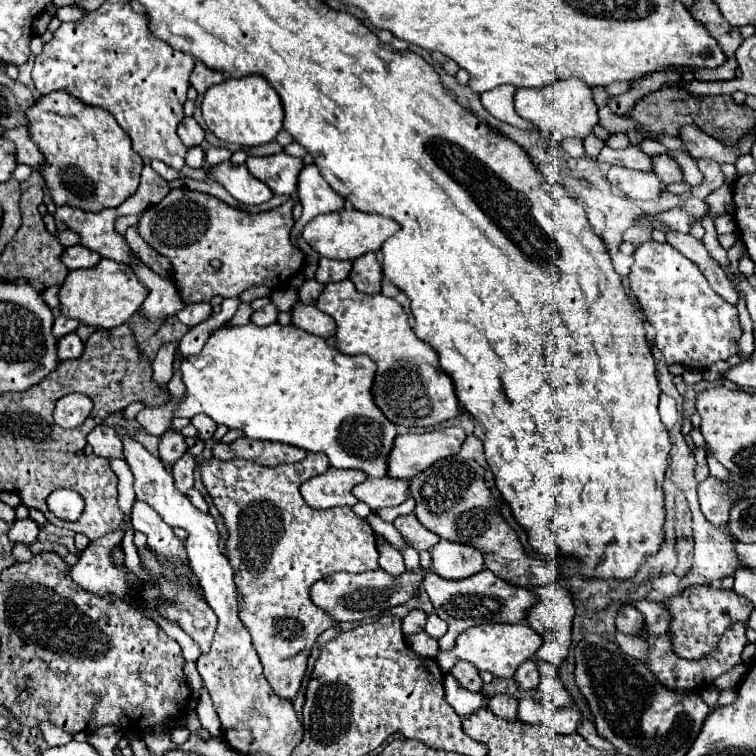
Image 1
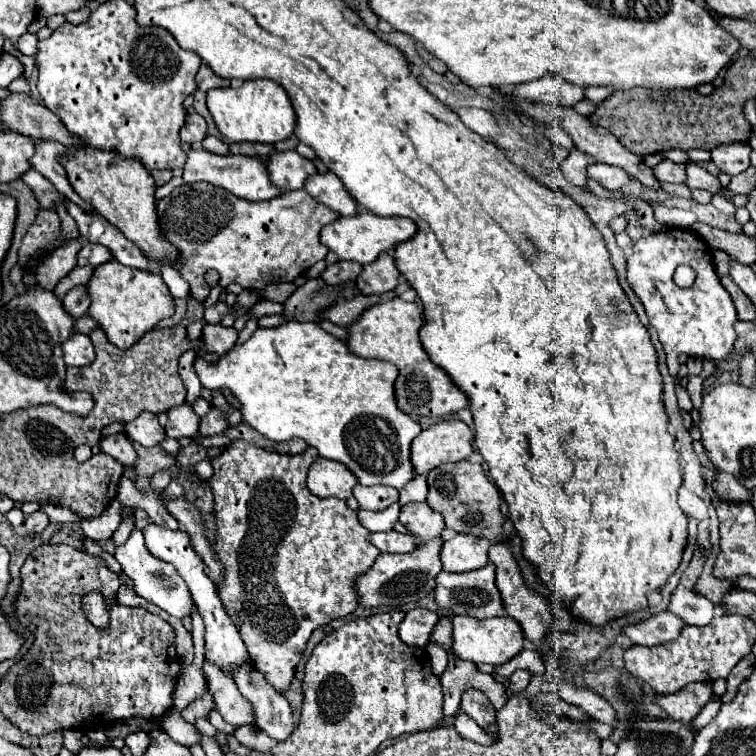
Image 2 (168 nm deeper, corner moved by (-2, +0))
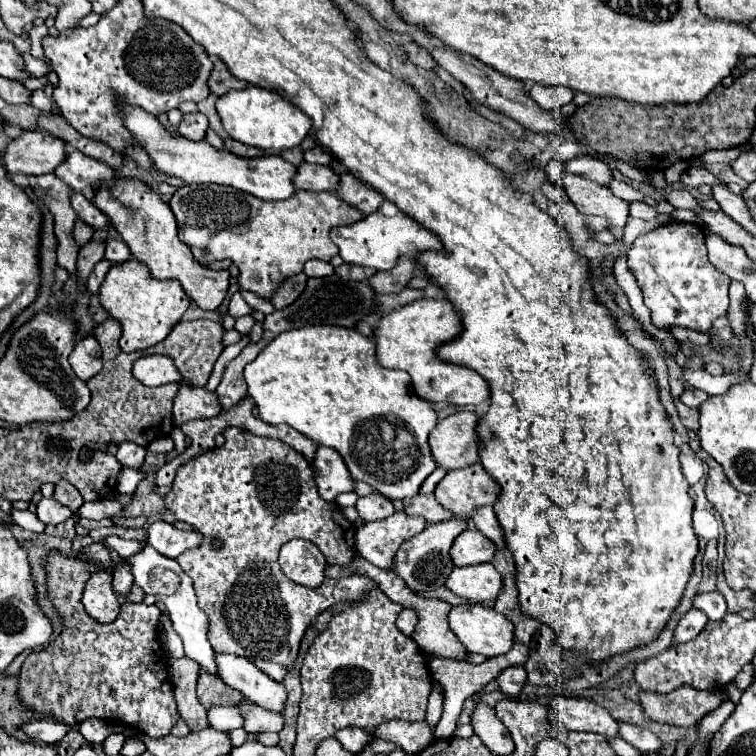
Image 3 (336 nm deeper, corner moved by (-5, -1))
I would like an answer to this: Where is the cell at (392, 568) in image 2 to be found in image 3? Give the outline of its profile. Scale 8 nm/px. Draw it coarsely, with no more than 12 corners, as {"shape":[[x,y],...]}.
{"shape":[[461,519],[427,525],[395,553],[413,593],[445,585]]}

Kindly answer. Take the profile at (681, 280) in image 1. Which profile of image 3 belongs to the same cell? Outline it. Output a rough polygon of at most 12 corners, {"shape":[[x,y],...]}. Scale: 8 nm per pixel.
{"shape":[[671,221],[627,263],[657,329],[713,337],[729,277],[705,231]]}

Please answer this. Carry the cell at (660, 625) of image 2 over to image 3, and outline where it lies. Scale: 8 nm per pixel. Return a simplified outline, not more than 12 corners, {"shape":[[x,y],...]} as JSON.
{"shape":[[687,611],[675,627],[673,641],[687,643],[701,633],[707,617]]}

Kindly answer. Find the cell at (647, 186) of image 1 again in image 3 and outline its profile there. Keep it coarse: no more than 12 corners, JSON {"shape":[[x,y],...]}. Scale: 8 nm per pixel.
{"shape":[[595,157],[567,161],[569,173],[609,185],[609,165]]}

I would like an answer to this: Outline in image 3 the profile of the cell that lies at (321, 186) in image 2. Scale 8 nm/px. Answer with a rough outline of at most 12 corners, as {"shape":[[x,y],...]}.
{"shape":[[341,175],[335,193],[363,215],[377,211],[383,197],[357,181]]}

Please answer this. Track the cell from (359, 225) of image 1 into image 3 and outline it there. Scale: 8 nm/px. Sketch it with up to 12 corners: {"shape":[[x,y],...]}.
{"shape":[[397,213],[331,229],[345,263],[391,269],[441,241]]}

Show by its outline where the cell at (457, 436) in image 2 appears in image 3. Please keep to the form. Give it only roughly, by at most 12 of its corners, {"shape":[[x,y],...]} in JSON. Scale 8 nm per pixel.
{"shape":[[453,413],[437,423],[429,447],[437,467],[479,463],[479,417]]}

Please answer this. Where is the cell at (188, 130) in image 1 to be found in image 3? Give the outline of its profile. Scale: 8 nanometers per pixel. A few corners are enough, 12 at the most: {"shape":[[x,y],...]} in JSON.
{"shape":[[203,113],[183,115],[177,127],[191,141],[205,139],[209,121]]}

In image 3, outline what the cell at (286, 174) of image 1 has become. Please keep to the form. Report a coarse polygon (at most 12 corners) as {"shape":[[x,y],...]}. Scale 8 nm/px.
{"shape":[[299,163],[297,191],[335,191],[339,177],[323,165]]}

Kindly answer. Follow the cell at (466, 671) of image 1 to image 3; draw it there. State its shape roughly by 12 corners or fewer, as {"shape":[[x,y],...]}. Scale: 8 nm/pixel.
{"shape":[[475,705],[475,735],[495,753],[509,755],[515,745],[493,707]]}

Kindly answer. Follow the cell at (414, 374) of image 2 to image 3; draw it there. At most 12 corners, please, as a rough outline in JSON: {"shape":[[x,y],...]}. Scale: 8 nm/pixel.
{"shape":[[447,299],[383,315],[373,341],[383,367],[407,371],[415,395],[461,407],[489,399],[475,371],[445,363],[459,331]]}

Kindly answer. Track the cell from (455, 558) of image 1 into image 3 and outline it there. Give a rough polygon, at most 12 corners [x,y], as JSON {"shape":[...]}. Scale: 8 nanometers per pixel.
{"shape":[[465,529],[451,547],[455,567],[489,563],[495,545]]}

